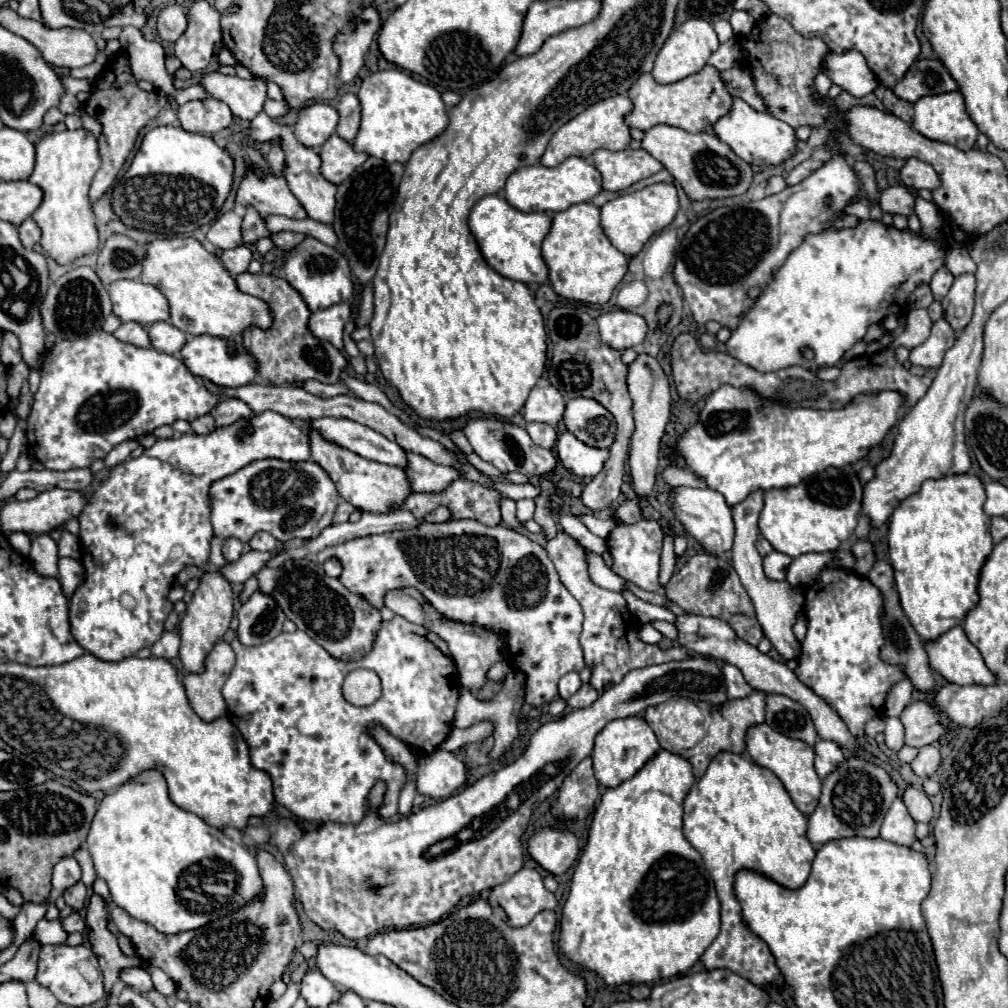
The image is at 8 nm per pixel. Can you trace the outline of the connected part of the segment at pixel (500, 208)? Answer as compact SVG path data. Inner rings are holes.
M488 195L474 205L468 225L484 259L502 277L522 283L546 283L548 265L542 259L542 241L552 225L552 217L548 213L522 213L514 209L502 195Z

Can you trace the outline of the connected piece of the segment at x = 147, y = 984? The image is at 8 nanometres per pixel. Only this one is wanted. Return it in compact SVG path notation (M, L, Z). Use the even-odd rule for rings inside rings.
M142 967L122 969L122 971L120 971L120 979L122 979L128 987L132 987L132 989L136 989L136 991L150 991L150 989L154 989L148 971L144 971Z

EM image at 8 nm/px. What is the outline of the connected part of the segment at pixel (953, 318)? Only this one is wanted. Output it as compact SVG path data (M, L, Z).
M960 275L954 279L954 285L950 287L948 295L942 301L944 317L956 331L956 335L960 335L968 325L968 321L972 319L974 291L976 291L974 275Z

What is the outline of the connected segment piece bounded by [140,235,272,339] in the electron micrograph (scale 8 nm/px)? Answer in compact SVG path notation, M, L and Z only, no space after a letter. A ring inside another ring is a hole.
M172 235L156 238L148 245L142 267L140 281L162 291L170 303L172 325L184 333L234 339L246 333L252 325L258 329L272 327L272 313L268 313L268 305L264 305L258 297L242 293L230 271L224 269L222 261L208 253L194 237Z

